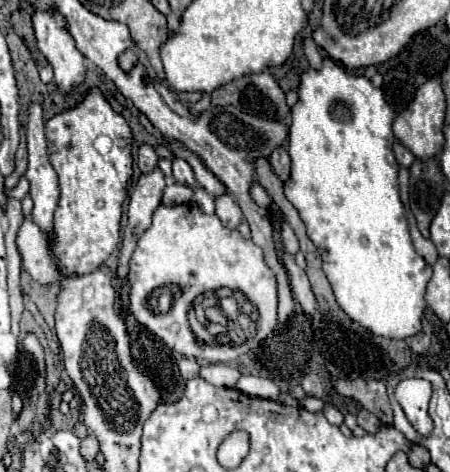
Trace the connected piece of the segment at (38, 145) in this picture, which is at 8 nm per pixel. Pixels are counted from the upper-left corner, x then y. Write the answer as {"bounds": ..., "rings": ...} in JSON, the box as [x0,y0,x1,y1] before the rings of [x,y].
{"bounds":[25,102,59,234],"rings":[[[31,102],[29,104],[29,118],[27,118],[27,128],[25,128],[25,134],[27,134],[27,150],[29,150],[29,166],[25,170],[25,178],[29,180],[29,194],[35,202],[33,206],[33,212],[31,212],[31,220],[35,224],[39,224],[39,228],[49,234],[51,228],[53,228],[53,212],[55,212],[55,204],[59,200],[59,186],[57,186],[57,176],[55,176],[55,170],[47,158],[47,148],[45,148],[45,124],[43,124],[43,110],[41,110],[41,104],[39,102]]]}

